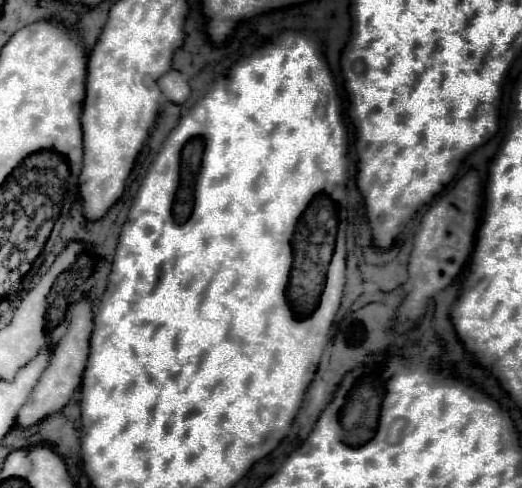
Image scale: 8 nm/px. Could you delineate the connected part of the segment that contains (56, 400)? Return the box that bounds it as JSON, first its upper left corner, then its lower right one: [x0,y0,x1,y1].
[16,298,94,428]

